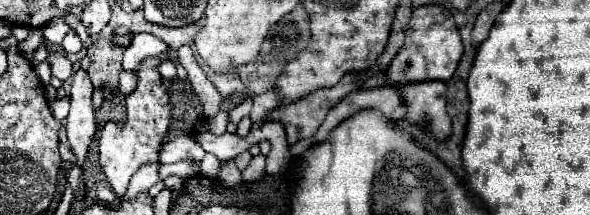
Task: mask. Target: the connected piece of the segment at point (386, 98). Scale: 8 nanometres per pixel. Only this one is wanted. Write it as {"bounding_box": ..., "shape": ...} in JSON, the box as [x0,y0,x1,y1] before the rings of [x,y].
{"bounding_box":[290,86,406,156],"shape":[[[396,86],[356,90],[356,92],[348,94],[346,98],[342,98],[342,102],[338,102],[334,108],[328,110],[328,116],[322,122],[322,126],[316,132],[316,136],[310,139],[300,140],[291,147],[290,152],[292,156],[299,156],[314,142],[324,141],[324,138],[328,136],[328,132],[334,126],[338,126],[342,120],[346,120],[348,116],[356,114],[362,108],[378,108],[388,118],[392,118],[392,120],[402,120],[404,118],[404,112],[406,112],[406,106],[402,106],[402,94],[398,94],[398,88]]]}

